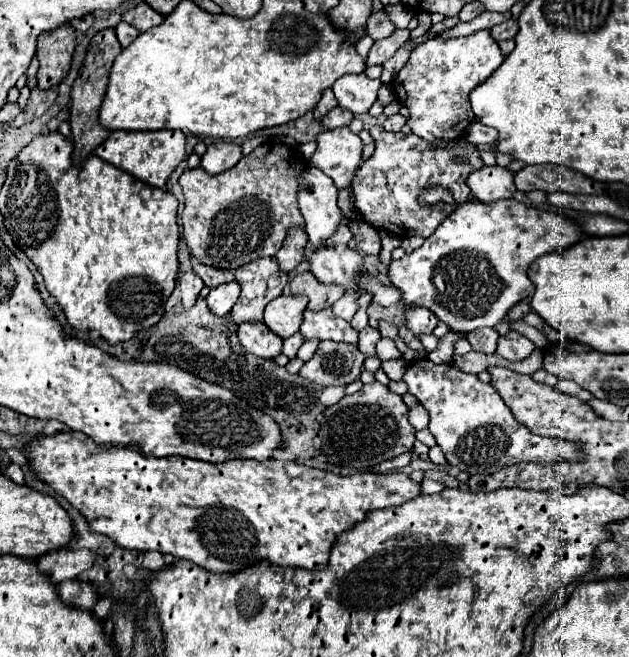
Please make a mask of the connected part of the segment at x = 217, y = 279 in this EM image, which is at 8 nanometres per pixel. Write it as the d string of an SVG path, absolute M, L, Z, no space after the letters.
M195 263L193 265L193 271L203 279L203 283L207 287L219 287L221 283L229 283L233 281L233 273L231 271L225 271L225 269L215 269L215 267L207 267L207 265L201 265L201 263Z

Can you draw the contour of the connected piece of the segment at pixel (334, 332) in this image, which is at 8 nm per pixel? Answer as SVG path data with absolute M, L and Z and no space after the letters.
M331 307L318 312L306 309L300 333L305 340L312 338L319 341L345 341L357 343L357 331L347 321L333 315Z

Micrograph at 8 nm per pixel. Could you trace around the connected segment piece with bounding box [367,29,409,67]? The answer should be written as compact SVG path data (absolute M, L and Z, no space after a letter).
M395 29L389 37L375 41L367 55L367 67L371 65L383 65L387 59L395 55L395 51L409 39L409 29Z

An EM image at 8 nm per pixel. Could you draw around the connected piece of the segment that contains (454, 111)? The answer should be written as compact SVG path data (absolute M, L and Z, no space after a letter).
M475 31L457 39L427 39L417 45L409 61L399 71L399 77L391 81L391 87L399 101L409 109L407 125L425 141L435 139L461 139L475 115L471 111L469 93L489 79L505 61L499 45L489 31Z

